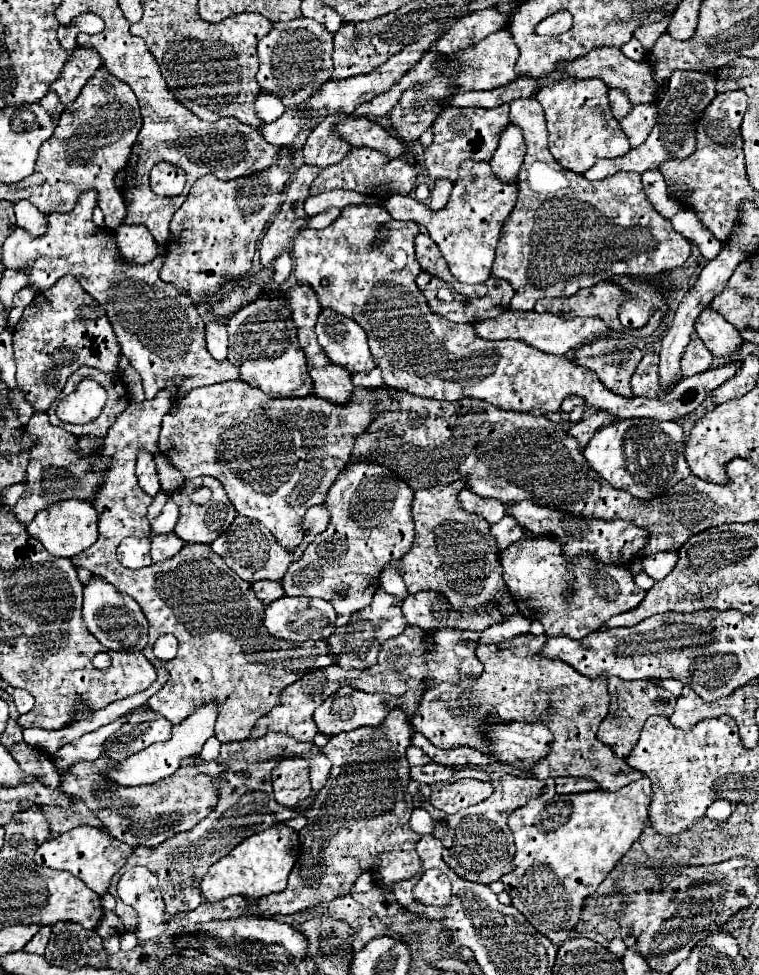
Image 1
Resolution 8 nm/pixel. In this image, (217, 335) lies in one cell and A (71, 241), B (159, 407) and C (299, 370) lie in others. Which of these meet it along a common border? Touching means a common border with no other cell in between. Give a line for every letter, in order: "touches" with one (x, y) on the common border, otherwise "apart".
A: touches (207, 348)
B: apart
C: touches (227, 339)

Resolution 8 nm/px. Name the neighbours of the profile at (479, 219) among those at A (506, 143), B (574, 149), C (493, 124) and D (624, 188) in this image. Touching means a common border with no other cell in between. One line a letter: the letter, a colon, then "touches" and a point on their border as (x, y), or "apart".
A: touches (497, 177)
B: apart
C: touches (464, 162)
D: touches (501, 228)

